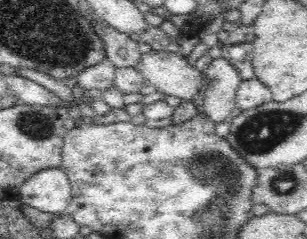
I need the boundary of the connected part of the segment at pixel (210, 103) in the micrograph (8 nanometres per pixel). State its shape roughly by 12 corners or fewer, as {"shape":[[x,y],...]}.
{"shape":[[224,58],[206,68],[203,114],[230,120],[242,79]]}

